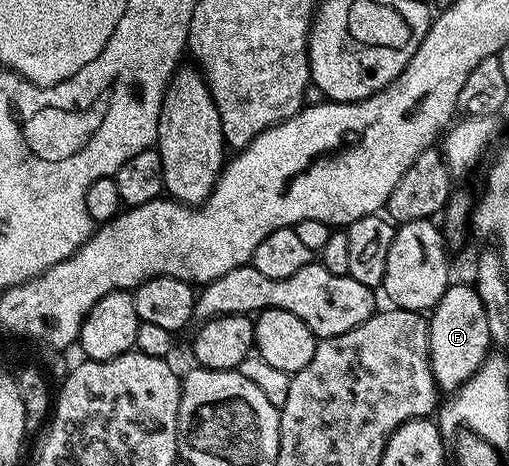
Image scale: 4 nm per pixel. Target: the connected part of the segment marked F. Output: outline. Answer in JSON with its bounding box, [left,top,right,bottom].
[427,282,492,393]

